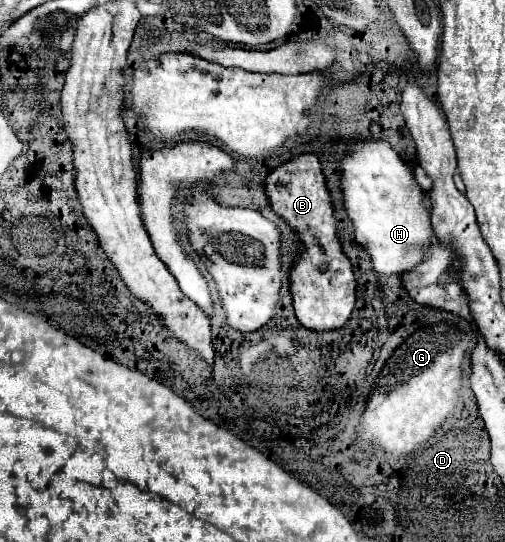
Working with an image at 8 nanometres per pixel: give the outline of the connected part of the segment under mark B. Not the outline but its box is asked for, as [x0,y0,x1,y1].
[265,154,357,330]

